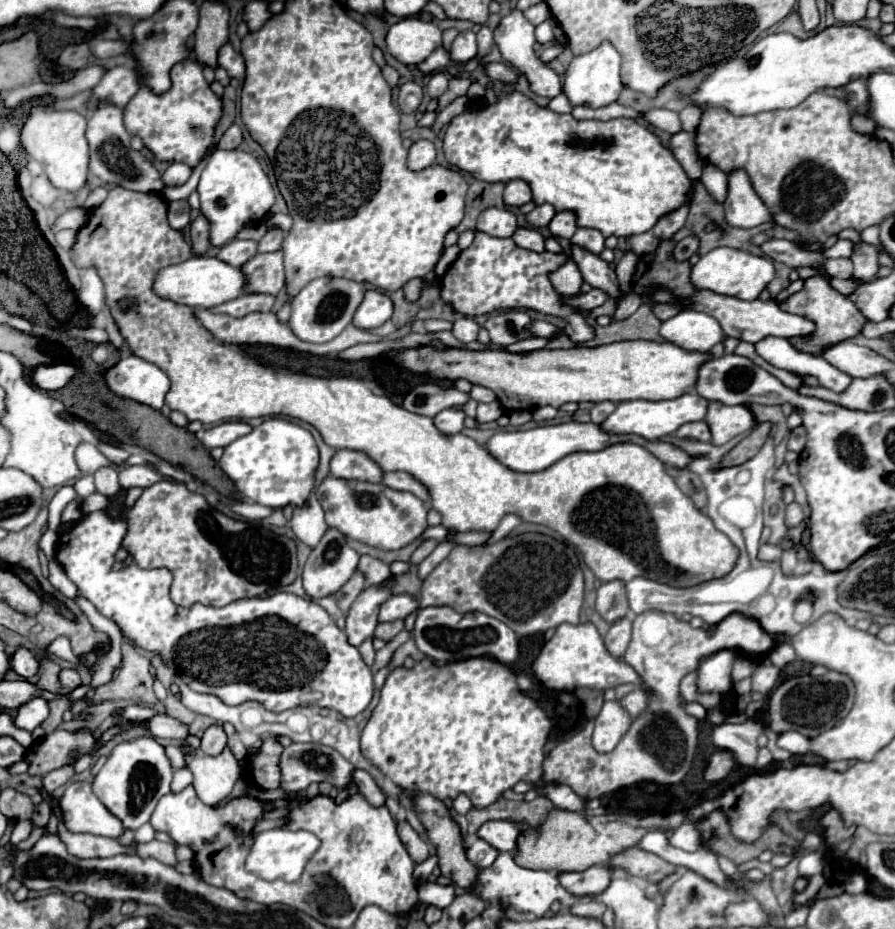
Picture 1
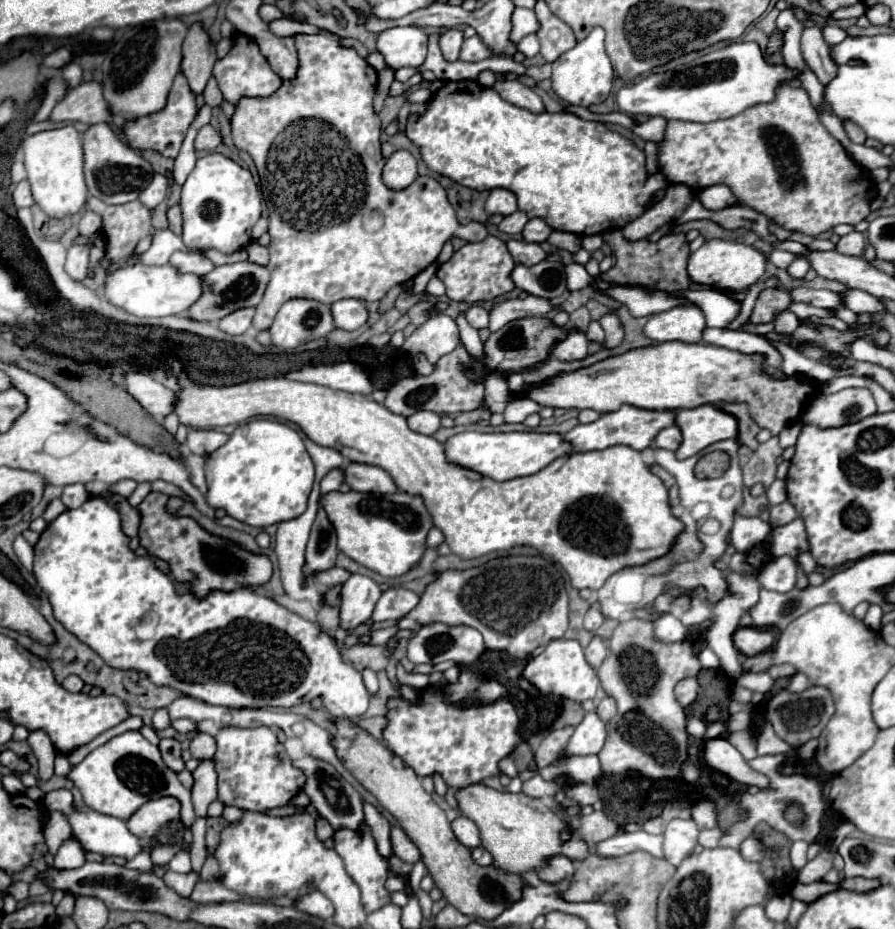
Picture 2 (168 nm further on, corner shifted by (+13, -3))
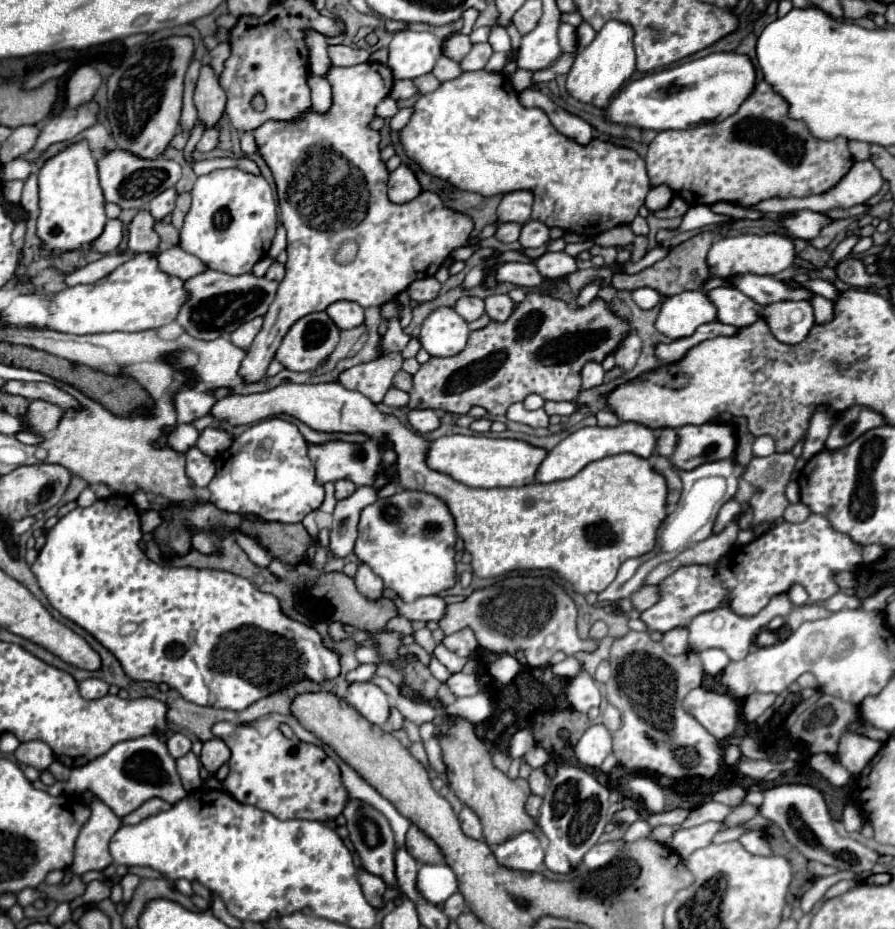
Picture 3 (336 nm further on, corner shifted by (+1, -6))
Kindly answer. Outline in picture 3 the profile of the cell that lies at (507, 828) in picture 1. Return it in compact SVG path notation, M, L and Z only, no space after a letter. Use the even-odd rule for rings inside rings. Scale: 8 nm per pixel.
M463 808L461 812L459 812L459 820L461 820L461 828L463 828L463 832L467 834L467 836L471 836L471 838L475 838L475 840L481 840L481 822L479 822L479 818L475 816L475 812L471 810L471 808Z

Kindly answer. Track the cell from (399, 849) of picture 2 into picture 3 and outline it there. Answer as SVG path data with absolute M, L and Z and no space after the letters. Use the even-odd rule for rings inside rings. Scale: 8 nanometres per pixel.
M417 826L409 828L405 848L421 864L441 864L443 862L443 856L439 852L437 844L431 838L427 838Z

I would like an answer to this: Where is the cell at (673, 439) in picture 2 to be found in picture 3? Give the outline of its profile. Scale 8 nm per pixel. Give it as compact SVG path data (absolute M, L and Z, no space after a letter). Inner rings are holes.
M663 428L663 430L659 430L657 452L661 456L671 458L673 452L675 452L675 448L677 448L677 440L679 440L679 436L677 436L677 430L675 428Z

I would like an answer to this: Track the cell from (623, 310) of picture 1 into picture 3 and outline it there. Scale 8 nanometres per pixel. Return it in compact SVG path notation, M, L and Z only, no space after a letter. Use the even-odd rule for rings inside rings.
M629 332L615 350L617 366L621 366L623 370L631 370L639 358L639 352L641 352L641 338L637 336L637 332Z

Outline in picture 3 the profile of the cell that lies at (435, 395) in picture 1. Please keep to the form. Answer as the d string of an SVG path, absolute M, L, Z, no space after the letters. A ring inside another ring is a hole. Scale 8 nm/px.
M539 292L527 294L513 316L505 324L491 322L487 328L471 332L463 352L449 358L431 358L413 376L413 388L407 408L443 410L457 416L469 414L473 406L483 406L487 414L505 414L513 402L521 402L527 394L541 394L545 400L573 400L581 390L581 368L589 360L603 362L609 352L615 352L617 344L631 332L629 322L617 318L603 300L593 300L583 308L571 308L563 300L545 296Z

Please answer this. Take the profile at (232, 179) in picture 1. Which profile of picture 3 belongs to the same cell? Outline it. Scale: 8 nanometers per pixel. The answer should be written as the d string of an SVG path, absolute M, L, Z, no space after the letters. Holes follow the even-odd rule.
M225 168L225 170L213 170L205 176L199 176L193 190L193 204L185 216L185 224L181 228L179 236L179 248L183 248L189 254L195 254L201 258L211 270L219 270L225 274L245 274L251 272L253 264L263 258L271 246L271 240L275 236L277 228L277 200L267 184L267 180L261 174L249 174L241 168Z

